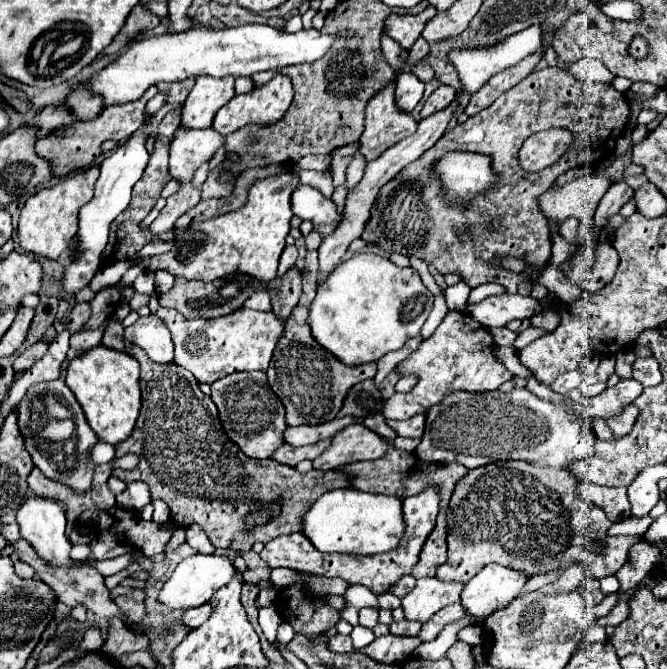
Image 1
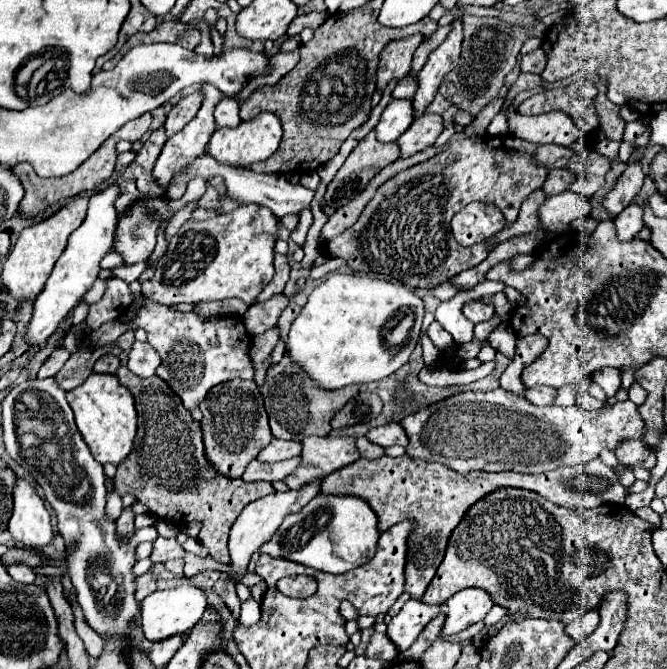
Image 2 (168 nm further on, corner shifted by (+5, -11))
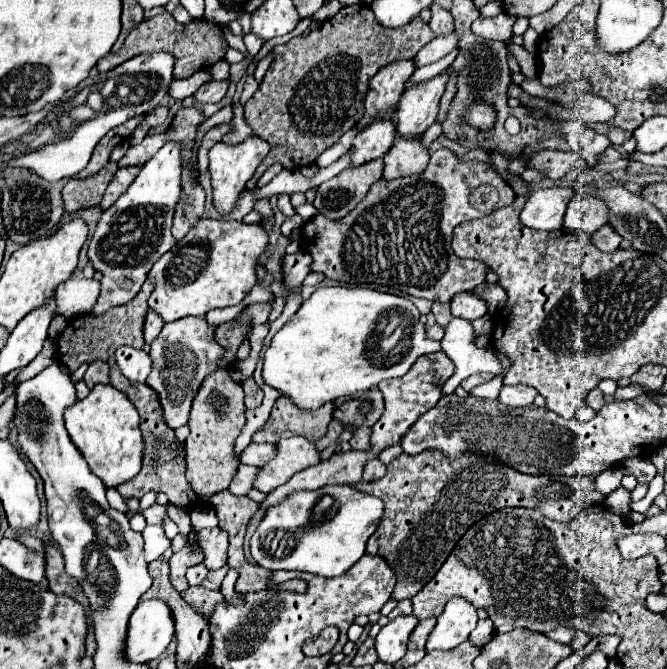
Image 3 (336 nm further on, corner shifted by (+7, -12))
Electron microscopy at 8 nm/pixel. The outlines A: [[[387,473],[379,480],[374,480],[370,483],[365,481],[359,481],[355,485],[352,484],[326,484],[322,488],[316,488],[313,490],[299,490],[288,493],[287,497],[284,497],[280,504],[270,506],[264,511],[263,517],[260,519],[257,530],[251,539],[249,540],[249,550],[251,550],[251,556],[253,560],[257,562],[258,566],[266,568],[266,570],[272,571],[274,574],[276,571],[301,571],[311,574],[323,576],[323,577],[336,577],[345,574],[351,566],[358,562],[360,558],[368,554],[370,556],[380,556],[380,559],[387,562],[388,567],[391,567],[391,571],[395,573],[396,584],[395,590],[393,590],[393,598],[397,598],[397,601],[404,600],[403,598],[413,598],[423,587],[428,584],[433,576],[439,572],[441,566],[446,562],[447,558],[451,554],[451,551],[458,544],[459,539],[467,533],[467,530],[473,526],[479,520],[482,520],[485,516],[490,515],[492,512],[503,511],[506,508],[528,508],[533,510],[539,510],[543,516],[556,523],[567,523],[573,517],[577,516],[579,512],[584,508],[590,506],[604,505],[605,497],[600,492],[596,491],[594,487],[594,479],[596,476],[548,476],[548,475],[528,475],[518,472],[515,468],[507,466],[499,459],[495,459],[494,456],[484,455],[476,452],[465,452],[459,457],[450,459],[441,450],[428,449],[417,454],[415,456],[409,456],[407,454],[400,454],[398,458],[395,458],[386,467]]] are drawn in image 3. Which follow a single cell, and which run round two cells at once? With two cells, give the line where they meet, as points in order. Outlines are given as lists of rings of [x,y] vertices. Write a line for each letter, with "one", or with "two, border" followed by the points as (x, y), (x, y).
A: two, border (353, 485), (366, 493), (376, 495), (383, 504), (382, 517), (366, 542), (365, 553)

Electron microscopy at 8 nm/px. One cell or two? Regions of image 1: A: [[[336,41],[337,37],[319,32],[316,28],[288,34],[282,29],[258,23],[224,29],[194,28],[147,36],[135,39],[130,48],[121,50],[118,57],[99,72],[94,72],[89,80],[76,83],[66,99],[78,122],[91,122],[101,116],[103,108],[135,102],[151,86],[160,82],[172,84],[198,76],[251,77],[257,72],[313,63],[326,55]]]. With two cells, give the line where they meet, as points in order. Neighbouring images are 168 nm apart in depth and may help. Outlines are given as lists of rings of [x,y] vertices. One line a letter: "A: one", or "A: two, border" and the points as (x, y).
A: two, border (84, 83), (92, 94), (100, 97), (100, 104), (103, 107)

